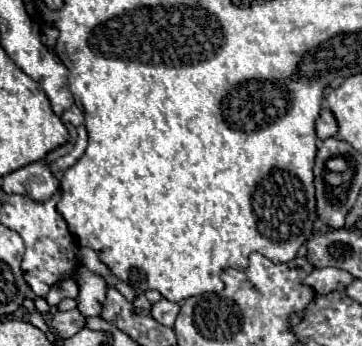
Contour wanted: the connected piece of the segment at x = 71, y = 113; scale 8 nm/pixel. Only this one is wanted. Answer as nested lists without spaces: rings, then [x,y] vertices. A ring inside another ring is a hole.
[[[73,105],[62,114],[61,119],[63,122],[79,127],[84,124],[84,113],[76,105]]]

